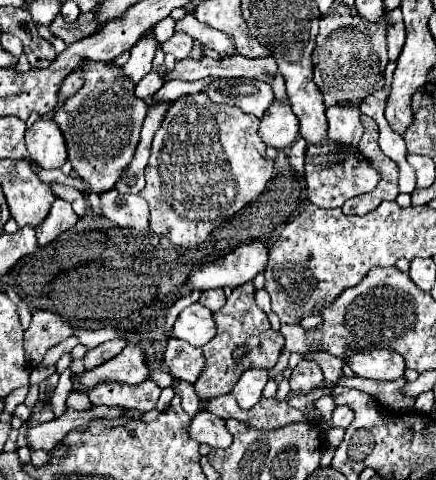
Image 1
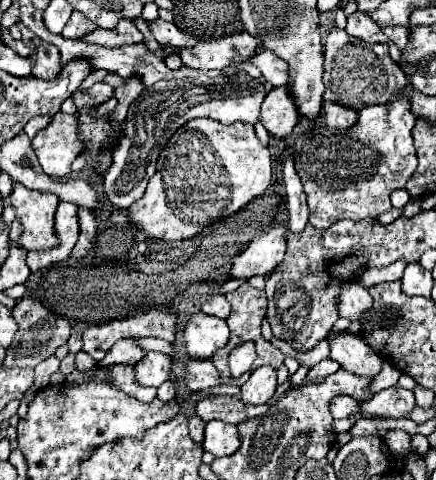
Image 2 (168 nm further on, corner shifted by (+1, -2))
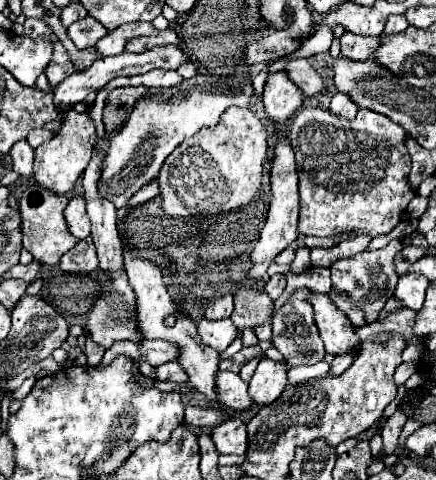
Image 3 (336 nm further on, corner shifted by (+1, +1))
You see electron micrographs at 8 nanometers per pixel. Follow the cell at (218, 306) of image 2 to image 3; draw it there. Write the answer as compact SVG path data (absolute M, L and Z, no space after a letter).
M224 295L218 301L214 301L208 309L206 309L206 319L226 319L230 317L234 311L234 301L232 295Z

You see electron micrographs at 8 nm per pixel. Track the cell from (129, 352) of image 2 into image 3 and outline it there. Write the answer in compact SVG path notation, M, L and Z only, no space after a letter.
M142 341L140 345L140 353L146 357L146 361L154 367L164 365L168 361L176 361L180 355L180 349L176 349L176 345L168 343L168 341Z

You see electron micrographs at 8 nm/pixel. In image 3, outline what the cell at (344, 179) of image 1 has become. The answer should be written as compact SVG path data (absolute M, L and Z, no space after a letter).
M302 107L296 111L290 127L290 141L296 153L296 165L300 175L300 223L298 233L314 237L334 237L348 235L344 239L354 239L356 235L388 235L406 213L408 203L416 195L412 191L408 173L410 173L410 155L404 145L404 129L380 113L368 109L358 111L354 121L336 117L330 109L320 107Z

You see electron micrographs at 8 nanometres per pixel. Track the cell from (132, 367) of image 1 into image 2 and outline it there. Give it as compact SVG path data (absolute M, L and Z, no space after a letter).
M146 352L134 364L134 372L140 386L160 386L170 378L170 358L160 352Z

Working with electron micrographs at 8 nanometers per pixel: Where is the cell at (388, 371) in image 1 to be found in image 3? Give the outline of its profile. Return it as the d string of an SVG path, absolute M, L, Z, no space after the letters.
M312 291L308 295L308 301L314 307L314 321L326 345L326 353L332 353L332 355L350 353L354 345L360 341L358 335L352 331L354 327L350 319L332 303L328 293Z

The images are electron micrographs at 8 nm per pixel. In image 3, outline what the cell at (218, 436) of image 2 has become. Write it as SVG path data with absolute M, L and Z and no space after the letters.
M228 419L226 423L220 423L212 433L212 441L216 443L218 453L244 455L248 449L246 423L240 419Z

